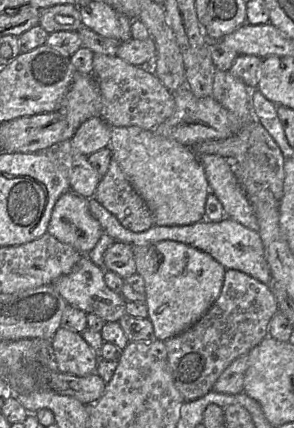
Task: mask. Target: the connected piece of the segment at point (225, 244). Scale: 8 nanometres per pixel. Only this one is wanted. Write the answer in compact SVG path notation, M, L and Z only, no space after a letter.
M94 198L88 199L88 207L93 217L100 224L103 233L115 240L132 246L147 245L159 241L176 241L197 248L210 254L225 269L234 269L243 272L264 285L269 285L271 275L265 258L265 249L259 234L250 230L240 223L224 218L220 222L203 220L191 225L181 226L158 226L153 225L143 232L132 232L124 228L117 218L107 211Z

